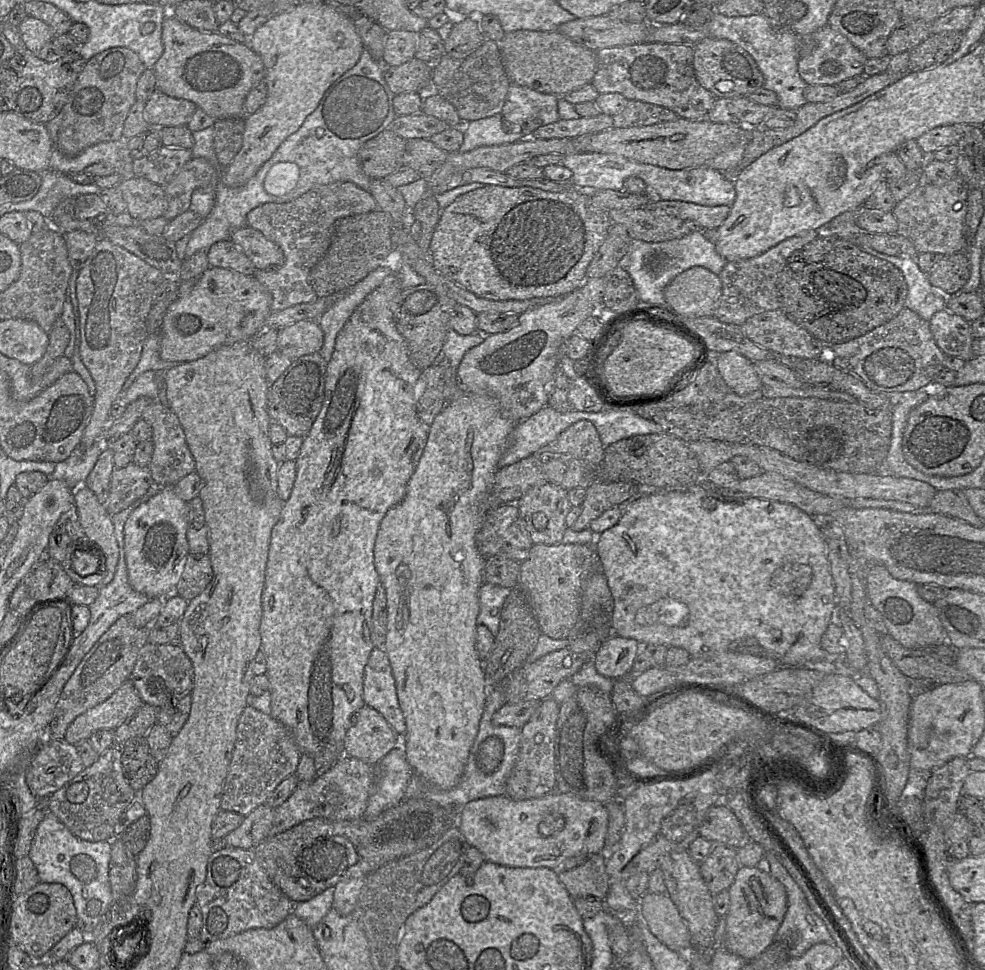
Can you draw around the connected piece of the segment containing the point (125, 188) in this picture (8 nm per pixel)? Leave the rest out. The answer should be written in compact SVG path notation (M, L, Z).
M134 176L123 179L117 184L117 187L126 202L127 211L137 222L164 215L168 201L165 191L160 185Z

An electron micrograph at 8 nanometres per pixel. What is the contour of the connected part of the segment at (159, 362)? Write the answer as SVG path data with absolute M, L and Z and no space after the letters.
M149 334L144 343L141 358L137 366L134 368L134 370L131 372L131 374L128 376L125 383L123 384L122 391L126 392L126 390L131 386L135 379L137 379L138 376L146 371L166 371L181 363L184 362L172 362L163 360L160 357L159 334Z

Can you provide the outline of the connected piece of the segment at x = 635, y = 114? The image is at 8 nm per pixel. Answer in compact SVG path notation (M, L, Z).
M630 100L621 112L613 116L613 127L648 126L660 122L674 121L677 118L675 112L663 106Z

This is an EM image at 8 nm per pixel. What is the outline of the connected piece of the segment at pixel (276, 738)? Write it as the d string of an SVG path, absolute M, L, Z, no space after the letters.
M247 705L241 714L229 770L224 782L221 810L247 816L266 803L270 794L288 776L295 774L301 751L289 731L271 715Z

